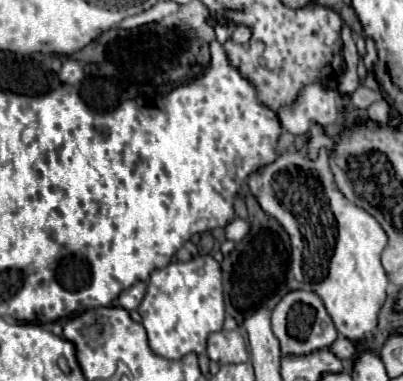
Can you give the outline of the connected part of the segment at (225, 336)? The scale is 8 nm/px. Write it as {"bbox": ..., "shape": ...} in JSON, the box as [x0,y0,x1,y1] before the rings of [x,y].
{"bbox":[208,331,248,365],"shape":[[[218,331],[210,335],[210,345],[208,345],[208,357],[220,365],[230,365],[230,363],[248,363],[248,351],[242,335],[238,331]]]}

